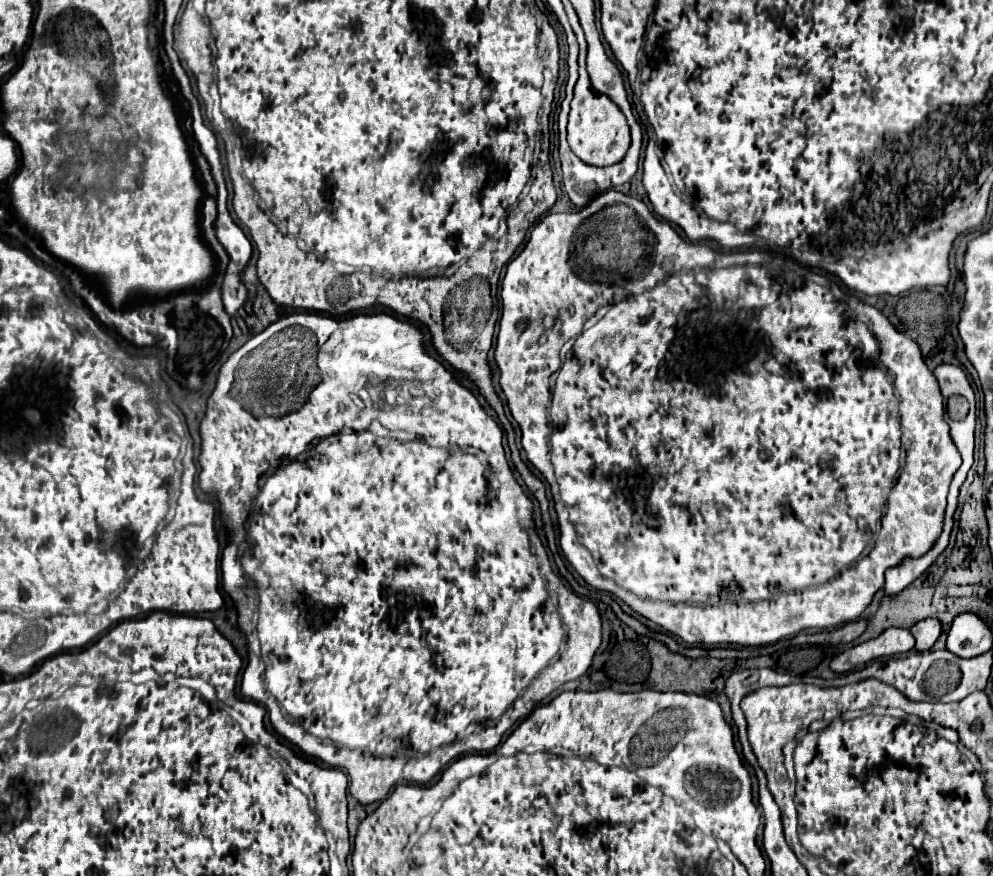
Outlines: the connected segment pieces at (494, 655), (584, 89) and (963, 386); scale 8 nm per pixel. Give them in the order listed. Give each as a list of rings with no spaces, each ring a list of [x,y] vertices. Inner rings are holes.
[[[295,312],[295,314],[289,314],[289,316],[285,316],[285,318],[279,318],[279,320],[277,320],[277,322],[273,322],[273,324],[271,324],[271,326],[267,326],[267,328],[265,328],[265,330],[263,330],[263,332],[259,332],[259,334],[257,334],[257,336],[253,336],[253,338],[249,338],[249,340],[247,340],[247,342],[245,342],[245,344],[243,344],[243,346],[241,346],[241,348],[239,348],[239,350],[237,350],[237,352],[233,352],[233,354],[231,354],[231,356],[229,356],[229,360],[227,360],[227,362],[225,362],[225,364],[223,364],[223,366],[221,366],[221,368],[220,368],[220,370],[219,370],[219,376],[217,376],[217,384],[215,384],[215,390],[213,390],[213,392],[211,392],[211,396],[209,396],[209,402],[207,402],[207,414],[205,414],[205,418],[203,418],[203,420],[201,420],[201,428],[199,428],[199,432],[201,432],[201,440],[203,440],[203,444],[201,444],[201,456],[199,456],[199,464],[201,464],[201,474],[199,474],[199,480],[201,480],[201,490],[203,490],[203,492],[213,492],[213,494],[217,494],[217,498],[219,498],[219,502],[221,502],[221,518],[223,518],[223,522],[225,522],[225,526],[227,526],[227,528],[229,528],[229,530],[231,530],[231,536],[229,536],[229,544],[227,544],[227,548],[225,548],[225,550],[223,550],[223,556],[221,556],[221,572],[223,572],[223,576],[221,576],[221,578],[223,578],[223,588],[225,588],[225,592],[227,592],[227,594],[229,594],[229,596],[231,596],[231,598],[233,598],[233,602],[235,602],[235,606],[237,606],[237,610],[239,610],[239,628],[241,628],[241,632],[243,632],[243,634],[245,634],[245,636],[247,636],[247,646],[249,646],[249,664],[247,664],[247,668],[245,668],[245,672],[243,672],[243,680],[241,680],[241,694],[243,694],[243,696],[245,696],[245,698],[249,698],[249,700],[253,700],[253,702],[257,702],[257,704],[261,704],[261,706],[263,706],[263,708],[267,708],[267,710],[269,710],[269,722],[271,722],[271,726],[273,726],[273,730],[275,730],[275,732],[279,732],[279,734],[281,734],[281,736],[289,736],[289,738],[285,738],[285,740],[289,740],[289,742],[291,742],[291,744],[297,744],[297,746],[299,746],[299,748],[301,748],[301,750],[303,750],[303,752],[305,752],[305,754],[317,754],[317,758],[319,758],[319,760],[321,760],[321,762],[325,762],[325,764],[329,764],[329,766],[343,766],[343,768],[345,768],[345,770],[347,770],[347,774],[349,774],[349,778],[351,778],[351,786],[349,786],[349,790],[351,790],[351,794],[353,794],[353,796],[355,796],[355,798],[357,798],[357,800],[359,800],[359,802],[361,802],[361,804],[371,804],[371,802],[375,802],[375,800],[383,800],[383,798],[387,798],[387,794],[389,794],[389,790],[391,790],[391,786],[395,786],[395,784],[397,784],[397,782],[403,782],[403,780],[405,780],[405,782],[427,782],[427,780],[431,780],[431,778],[433,778],[433,776],[435,776],[435,774],[437,774],[437,772],[439,772],[439,770],[441,770],[441,768],[443,768],[443,766],[445,766],[445,764],[449,764],[449,762],[451,762],[451,760],[453,760],[453,758],[457,758],[457,756],[461,756],[461,754],[467,754],[467,752],[479,752],[479,750],[481,750],[481,752],[485,752],[485,750],[493,750],[493,748],[495,748],[495,746],[497,746],[497,744],[499,744],[499,742],[501,742],[501,736],[503,736],[503,734],[505,734],[505,732],[507,732],[507,730],[509,730],[509,728],[511,728],[511,726],[513,726],[513,724],[515,724],[515,722],[517,722],[517,720],[523,720],[523,718],[527,718],[527,716],[529,716],[529,714],[531,714],[531,712],[533,712],[533,708],[535,708],[535,706],[537,706],[537,704],[541,704],[541,702],[543,702],[543,700],[545,700],[545,698],[547,698],[547,696],[549,696],[549,694],[551,694],[551,692],[553,692],[553,690],[557,690],[557,688],[559,688],[559,686],[561,686],[561,684],[563,684],[563,682],[569,682],[569,680],[573,680],[573,678],[575,678],[575,676],[579,676],[579,674],[581,674],[581,672],[587,672],[587,670],[579,670],[579,668],[577,668],[577,666],[579,666],[579,664],[577,664],[577,662],[575,662],[575,658],[579,658],[579,660],[583,660],[583,662],[581,662],[581,666],[585,666],[585,668],[587,668],[587,666],[591,666],[591,660],[593,660],[593,654],[595,654],[595,650],[597,650],[597,646],[599,646],[599,644],[601,644],[601,618],[599,618],[599,610],[597,610],[597,608],[595,608],[595,606],[593,606],[593,604],[591,604],[591,602],[589,602],[589,600],[585,600],[585,598],[581,598],[581,596],[577,596],[577,594],[573,594],[573,592],[571,592],[571,590],[567,590],[567,588],[565,588],[565,586],[563,586],[563,584],[561,584],[561,580],[559,580],[559,578],[557,578],[557,576],[555,576],[555,574],[553,574],[553,570],[551,570],[551,563],[550,563],[550,559],[549,559],[549,556],[548,556],[548,553],[547,553],[547,548],[546,548],[546,547],[545,547],[545,545],[544,545],[544,544],[543,544],[543,543],[542,543],[542,541],[541,541],[541,539],[540,539],[540,537],[539,537],[539,535],[538,535],[538,534],[537,534],[537,530],[536,530],[536,527],[535,527],[535,522],[534,522],[534,520],[533,520],[533,519],[532,519],[532,518],[533,518],[533,511],[532,511],[532,510],[533,510],[533,505],[532,505],[532,502],[531,502],[531,501],[530,501],[530,500],[529,500],[529,499],[528,499],[528,498],[527,498],[527,497],[526,497],[526,495],[525,495],[525,494],[524,494],[524,493],[523,493],[523,490],[522,490],[522,488],[521,488],[521,486],[520,486],[520,485],[519,485],[519,484],[518,484],[518,482],[517,482],[517,481],[516,481],[516,479],[515,479],[515,478],[513,478],[513,472],[512,472],[512,470],[511,470],[511,467],[510,467],[510,465],[509,465],[509,462],[508,462],[508,461],[507,461],[507,459],[506,459],[506,457],[505,457],[505,452],[504,452],[504,449],[503,449],[503,446],[501,446],[501,438],[503,438],[503,431],[502,431],[502,429],[501,429],[501,428],[499,428],[499,426],[497,426],[497,424],[495,424],[495,422],[493,422],[493,418],[491,418],[491,416],[489,416],[489,414],[485,414],[485,410],[483,410],[483,408],[481,408],[481,404],[479,404],[479,402],[477,402],[477,398],[475,398],[475,396],[473,396],[473,394],[471,394],[471,392],[469,392],[469,390],[467,390],[467,388],[463,388],[463,386],[461,386],[461,384],[459,384],[459,382],[457,382],[457,380],[455,380],[455,376],[453,376],[453,372],[451,372],[451,370],[447,370],[447,368],[445,368],[445,366],[443,366],[443,364],[441,364],[441,362],[439,362],[439,360],[435,360],[435,358],[431,358],[431,356],[429,356],[429,354],[427,354],[427,352],[425,352],[425,348],[423,348],[423,334],[421,334],[421,330],[419,330],[419,328],[415,328],[415,326],[413,326],[413,324],[409,324],[409,322],[403,322],[403,320],[397,320],[397,318],[395,318],[395,316],[391,316],[391,314],[355,314],[355,316],[349,316],[349,318],[339,318],[339,320],[335,320],[335,318],[329,318],[329,316],[321,316],[321,314],[311,314],[311,312]],[[373,420],[379,420],[379,422],[381,422],[381,426],[385,426],[385,428],[387,428],[387,430],[390,430],[390,437],[392,437],[392,438],[394,438],[394,439],[396,439],[396,440],[391,440],[391,438],[379,438],[379,436],[375,436],[375,434],[371,434],[371,432],[357,432],[357,430],[369,430],[369,426],[371,426],[371,422],[373,422]],[[265,472],[267,472],[267,474],[269,474],[269,472],[275,472],[275,474],[273,474],[273,476],[269,476],[269,478],[267,478],[267,482],[265,482],[265,486],[263,486],[263,488],[261,488],[261,490],[259,490],[259,478],[261,478],[261,476],[263,476],[263,474],[265,474]],[[253,498],[255,498],[255,504],[257,504],[257,506],[255,506],[255,510],[253,510],[253,518],[251,518],[251,528],[249,528],[249,532],[247,532],[247,540],[249,540],[249,542],[255,542],[255,544],[253,544],[253,550],[247,550],[247,554],[245,554],[245,556],[243,556],[243,564],[245,564],[245,566],[247,566],[247,562],[253,562],[253,560],[257,560],[257,562],[259,562],[259,564],[261,564],[261,568],[249,568],[249,566],[247,566],[247,576],[249,576],[249,578],[251,578],[251,580],[253,580],[253,582],[255,582],[255,586],[257,586],[257,590],[259,590],[259,598],[261,598],[261,602],[259,602],[259,626],[257,626],[257,606],[255,606],[255,604],[257,604],[257,600],[255,600],[255,596],[257,596],[257,594],[253,594],[253,592],[255,592],[255,590],[251,590],[251,588],[249,588],[249,586],[253,586],[253,584],[251,584],[251,582],[249,582],[249,578],[247,578],[247,576],[245,576],[245,572],[243,572],[243,566],[241,566],[241,554],[239,554],[239,545],[240,545],[240,544],[241,544],[241,543],[243,543],[243,541],[244,541],[244,537],[245,537],[245,534],[246,534],[246,529],[245,529],[245,526],[246,526],[246,523],[247,523],[247,521],[248,521],[248,518],[249,518],[249,512],[251,512],[251,502],[253,502]],[[547,588],[549,588],[549,590],[553,590],[553,592],[555,592],[555,594],[557,594],[557,598],[559,598],[559,612],[557,612],[557,606],[555,606],[555,602],[553,602],[553,600],[551,600],[551,596],[549,596],[549,592],[547,592]],[[563,624],[565,624],[565,630],[567,630],[567,638],[565,638],[565,642],[567,642],[567,644],[575,644],[575,642],[591,642],[591,644],[589,644],[589,646],[587,646],[587,648],[571,648],[571,646],[569,646],[569,650],[565,650],[565,648],[563,648],[563,652],[561,652],[561,658],[559,658],[559,660],[557,660],[557,662],[553,662],[553,664],[549,664],[549,660],[551,660],[551,658],[553,658],[553,656],[555,656],[555,654],[557,654],[557,652],[559,652],[559,648],[561,648],[561,644],[563,644],[563,636],[565,636],[565,632],[563,632]],[[513,702],[515,702],[515,706],[513,706],[513,708],[511,708],[511,714],[513,714],[513,716],[511,716],[511,718],[505,718],[505,720],[501,720],[501,722],[497,722],[497,724],[495,724],[495,726],[497,726],[497,728],[495,728],[495,734],[493,734],[493,728],[487,728],[487,730],[481,730],[481,732],[477,732],[477,734],[473,734],[473,732],[475,732],[475,730],[477,730],[477,728],[479,728],[479,726],[483,726],[483,724],[487,724],[487,722],[489,722],[489,720],[491,720],[491,718],[497,718],[497,716],[501,716],[501,714],[503,714],[503,712],[505,712],[505,710],[507,710],[507,708],[509,708],[509,706],[511,706],[511,704],[513,704]]]
[[[581,38],[581,54],[579,54],[579,80],[575,84],[575,98],[571,102],[571,112],[569,112],[569,124],[567,124],[567,140],[571,150],[589,166],[613,166],[619,160],[625,158],[629,146],[631,146],[631,136],[629,136],[629,126],[625,122],[623,112],[619,112],[619,106],[603,96],[601,92],[595,92],[589,74],[583,68],[585,64],[585,52],[587,44]]]
[[[941,364],[933,372],[935,372],[935,378],[937,378],[939,386],[941,386],[941,394],[945,398],[959,394],[959,396],[965,396],[969,402],[975,400],[973,390],[969,386],[969,380],[967,380],[967,376],[965,376],[965,372],[961,368],[951,366],[951,364]]]

